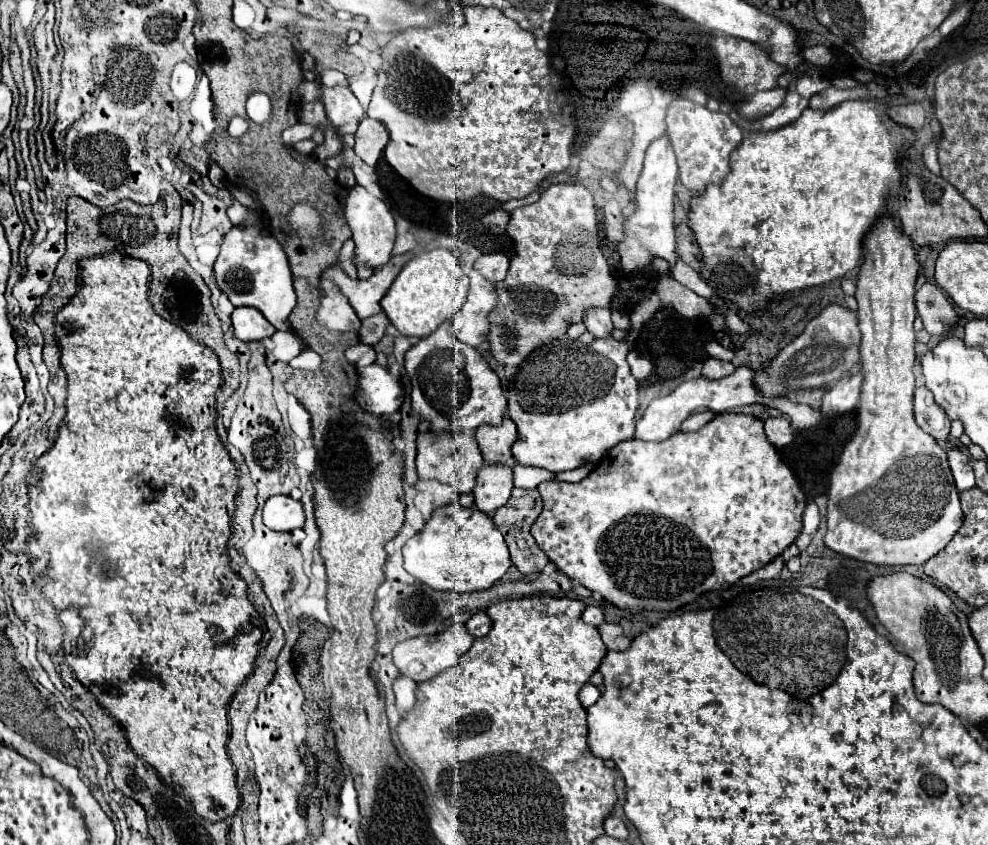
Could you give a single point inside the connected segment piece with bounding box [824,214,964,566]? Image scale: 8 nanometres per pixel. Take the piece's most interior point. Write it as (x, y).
(902, 510)

